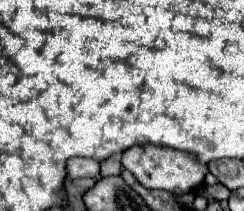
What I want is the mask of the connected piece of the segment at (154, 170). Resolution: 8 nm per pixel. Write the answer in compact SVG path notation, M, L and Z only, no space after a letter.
M147 146L147 148L129 148L121 156L121 164L125 170L137 176L137 180L147 188L159 188L173 194L185 194L193 192L203 184L205 174L209 172L205 164L195 162L193 156L187 156L187 152L175 152L171 148L159 148L159 146Z

